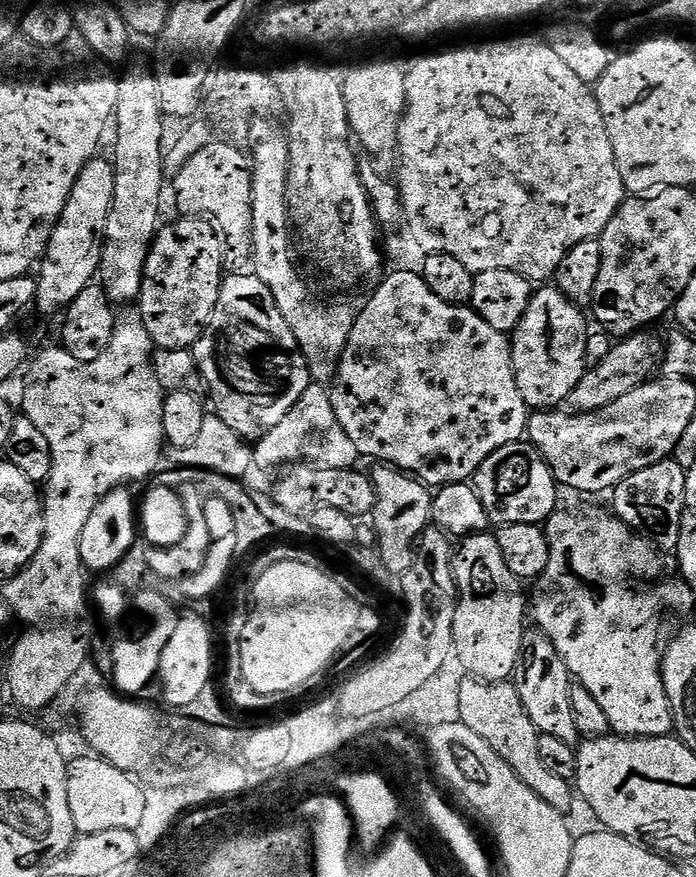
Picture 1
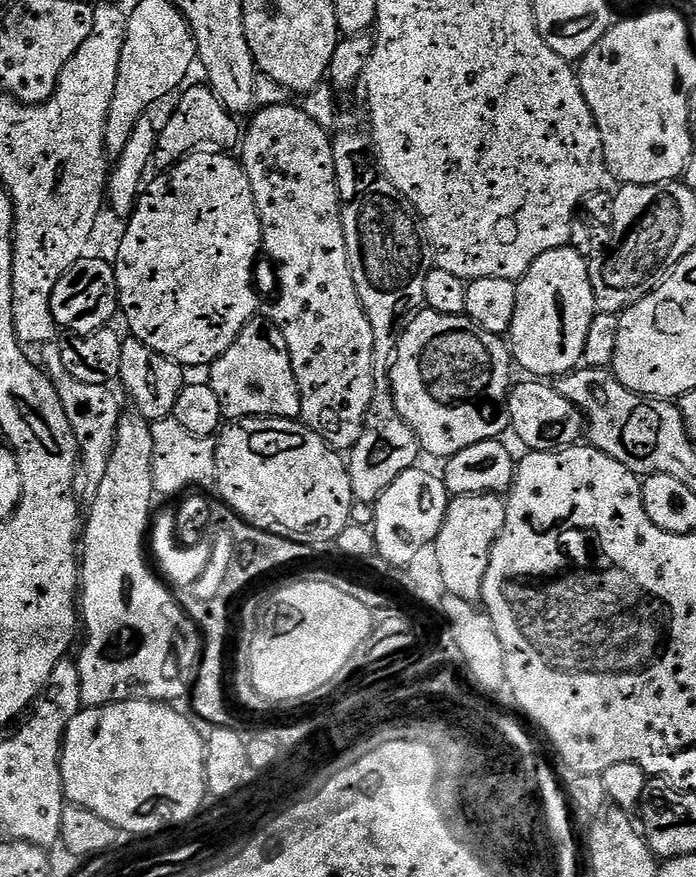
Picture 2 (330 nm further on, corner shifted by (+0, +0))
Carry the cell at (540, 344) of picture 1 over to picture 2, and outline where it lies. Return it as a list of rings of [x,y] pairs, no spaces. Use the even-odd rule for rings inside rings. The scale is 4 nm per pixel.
[[[569,246],[542,254],[542,258],[534,261],[530,270],[520,279],[516,289],[514,322],[506,333],[513,361],[519,367],[521,364],[528,371],[527,375],[532,378],[559,378],[575,372],[581,367],[584,359],[586,334],[590,330],[590,322],[596,316],[597,311],[585,253]]]

